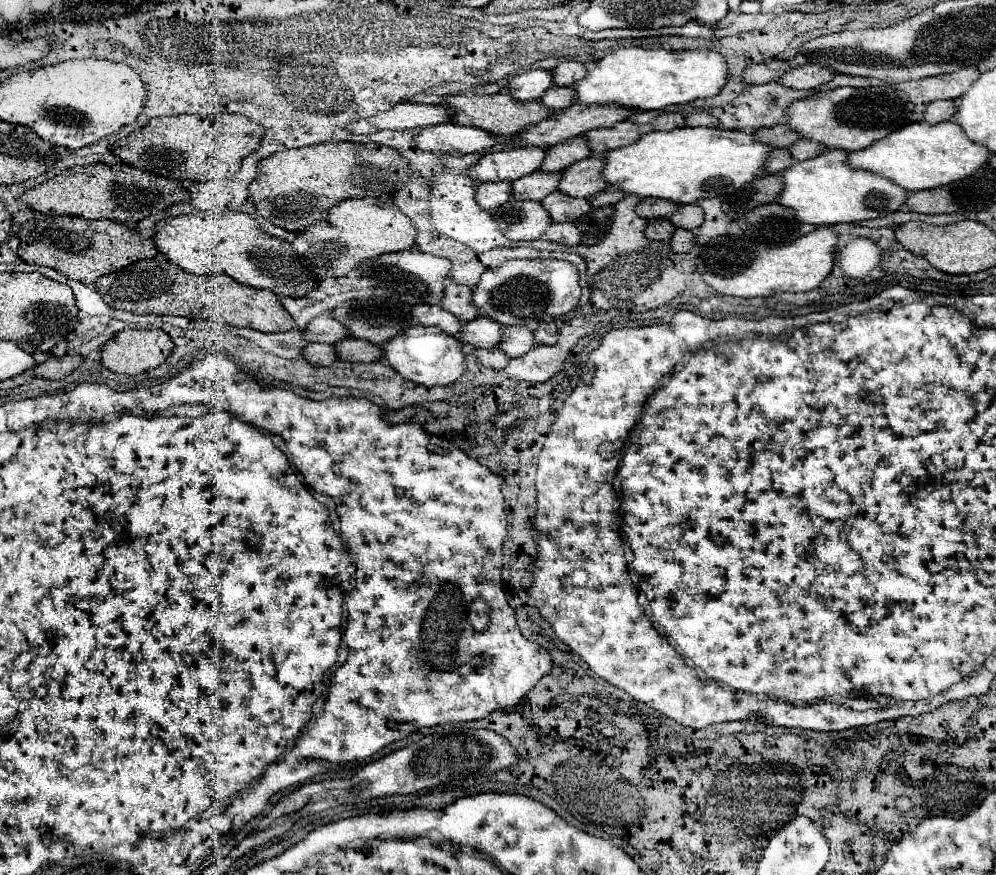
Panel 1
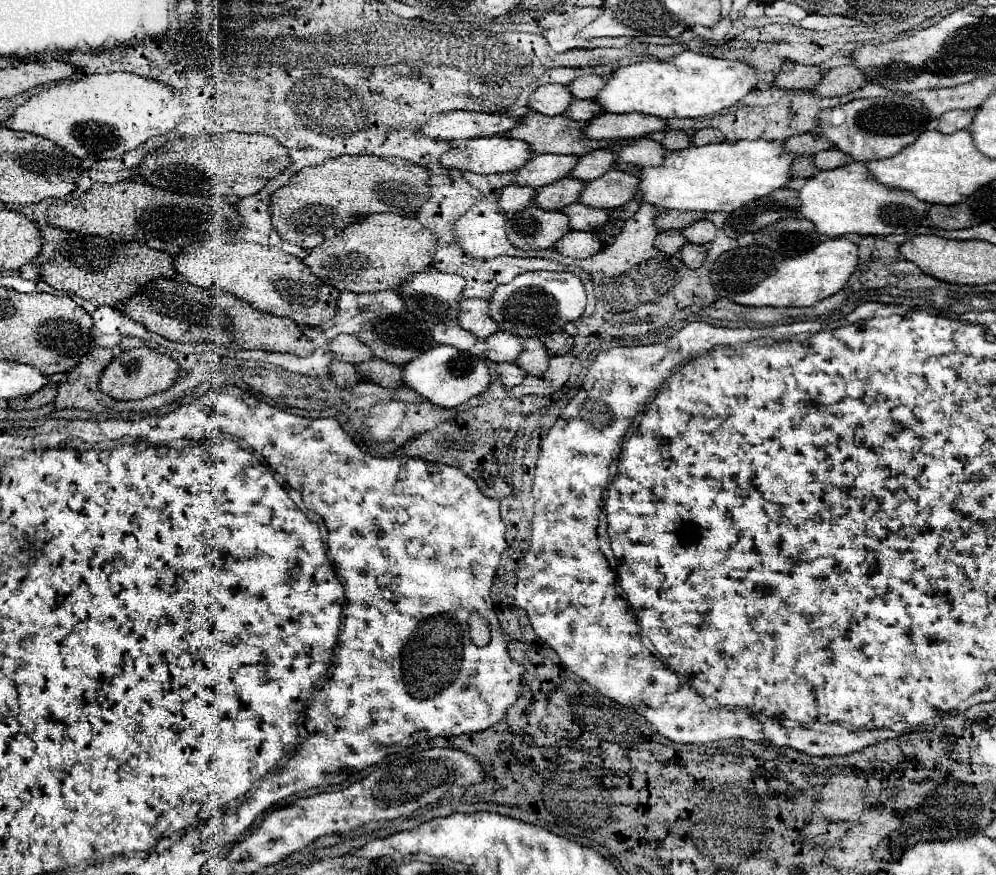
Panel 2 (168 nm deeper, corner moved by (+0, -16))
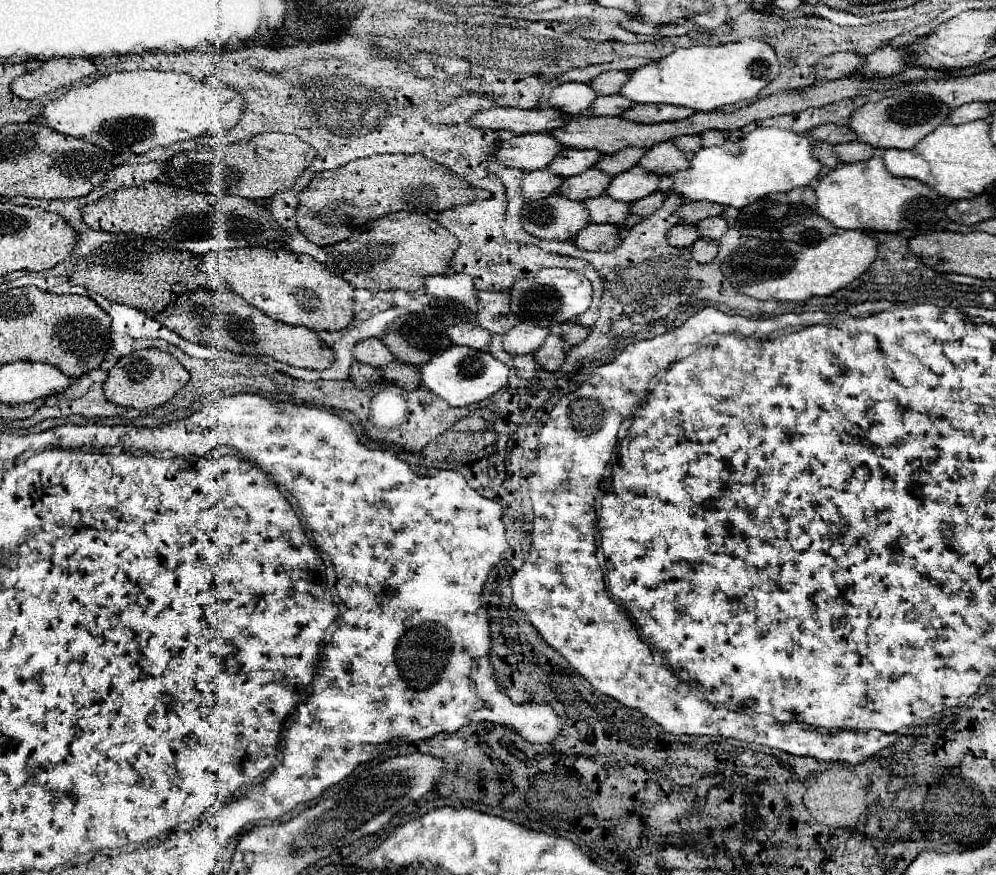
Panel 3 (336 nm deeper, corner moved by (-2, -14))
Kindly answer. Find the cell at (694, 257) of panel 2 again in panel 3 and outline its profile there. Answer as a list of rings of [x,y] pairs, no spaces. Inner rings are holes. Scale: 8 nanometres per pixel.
[[[700,238],[692,244],[692,256],[694,260],[698,262],[712,262],[716,258],[716,252],[718,252],[718,242],[716,240],[710,240],[710,238]]]

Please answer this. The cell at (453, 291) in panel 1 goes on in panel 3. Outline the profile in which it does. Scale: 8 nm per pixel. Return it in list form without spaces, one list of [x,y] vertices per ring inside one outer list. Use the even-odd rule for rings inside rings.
[[[478,292],[476,324],[490,330],[490,334],[506,334],[518,318],[508,308],[510,296],[506,292]]]

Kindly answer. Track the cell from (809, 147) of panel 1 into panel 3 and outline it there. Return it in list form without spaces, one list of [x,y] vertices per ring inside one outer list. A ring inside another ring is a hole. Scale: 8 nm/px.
[[[848,142],[848,144],[834,146],[834,154],[842,162],[862,162],[862,160],[868,160],[870,156],[874,156],[874,152],[876,150],[864,142]]]

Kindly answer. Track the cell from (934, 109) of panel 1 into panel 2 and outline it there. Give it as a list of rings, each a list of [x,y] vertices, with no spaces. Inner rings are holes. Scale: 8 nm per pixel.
[[[950,110],[938,118],[938,130],[944,134],[952,134],[956,130],[964,130],[972,124],[974,112],[970,110]]]

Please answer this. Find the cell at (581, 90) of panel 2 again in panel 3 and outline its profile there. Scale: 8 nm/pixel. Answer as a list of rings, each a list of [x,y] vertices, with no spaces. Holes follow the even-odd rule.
[[[602,72],[600,76],[596,76],[590,82],[590,88],[598,94],[598,96],[606,96],[606,94],[618,94],[618,90],[626,84],[628,80],[628,72]]]

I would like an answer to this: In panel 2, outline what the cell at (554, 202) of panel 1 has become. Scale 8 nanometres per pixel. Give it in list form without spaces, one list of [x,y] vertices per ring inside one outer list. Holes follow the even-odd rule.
[[[580,202],[562,208],[562,212],[570,218],[570,228],[572,230],[590,232],[590,230],[600,228],[608,220],[608,212],[606,210],[602,210],[602,208],[590,208],[590,206],[584,206]]]

